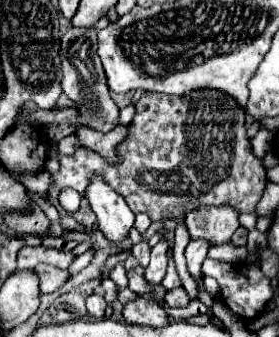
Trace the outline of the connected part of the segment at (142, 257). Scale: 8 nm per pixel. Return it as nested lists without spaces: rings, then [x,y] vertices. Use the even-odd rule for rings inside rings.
[[[147,241],[135,243],[135,245],[131,247],[131,253],[139,259],[141,267],[147,267],[147,263],[149,263],[149,251],[151,251],[151,247],[149,247],[149,243],[147,243]]]

